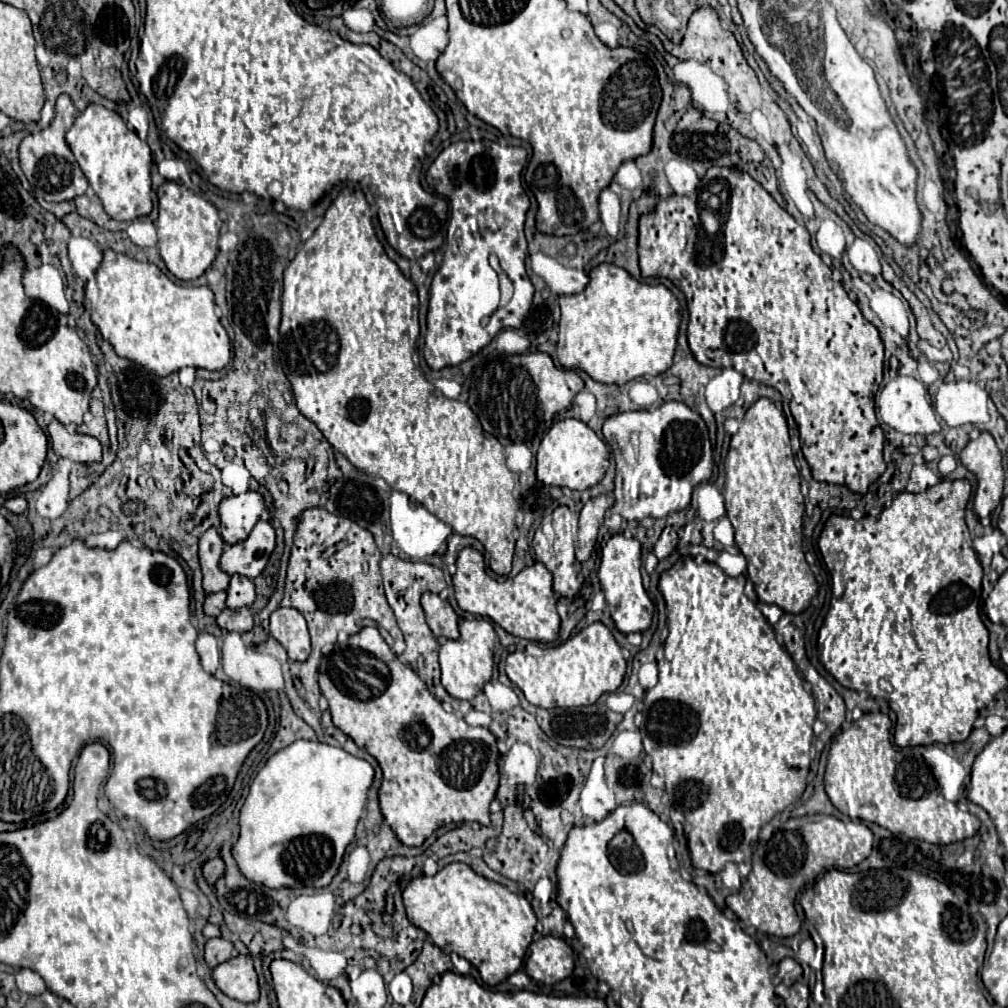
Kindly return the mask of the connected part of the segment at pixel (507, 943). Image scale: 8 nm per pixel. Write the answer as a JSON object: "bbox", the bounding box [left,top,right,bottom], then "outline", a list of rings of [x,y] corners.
{"bbox":[403,863,537,985],"outline":[[[449,863],[441,871],[437,871],[433,877],[415,877],[403,891],[405,911],[409,921],[423,929],[433,943],[443,949],[445,953],[455,951],[459,957],[465,957],[471,965],[475,965],[481,973],[481,979],[487,985],[497,985],[505,981],[511,973],[519,971],[525,959],[525,951],[529,943],[533,941],[537,917],[531,909],[531,903],[523,895],[511,893],[507,887],[489,881],[481,875],[477,875],[469,865],[465,863]]]}

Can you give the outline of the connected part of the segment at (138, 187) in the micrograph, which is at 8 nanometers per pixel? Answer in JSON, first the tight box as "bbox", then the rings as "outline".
{"bbox":[65,105,151,221],"outline":[[[89,105],[75,119],[65,139],[109,217],[131,221],[151,213],[151,149],[135,131],[127,129],[125,121],[115,111],[103,105]]]}

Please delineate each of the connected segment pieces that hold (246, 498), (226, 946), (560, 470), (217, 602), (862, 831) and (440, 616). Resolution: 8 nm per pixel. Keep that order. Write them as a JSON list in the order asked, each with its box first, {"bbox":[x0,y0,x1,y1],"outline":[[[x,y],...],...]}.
[{"bbox":[219,491,265,545],"outline":[[[247,491],[243,495],[231,495],[223,499],[219,505],[223,541],[227,545],[245,541],[263,511],[265,511],[263,497],[255,491]]]},{"bbox":[205,937,233,969],"outline":[[[221,937],[207,939],[207,943],[205,943],[205,961],[207,961],[207,965],[213,969],[213,967],[217,967],[219,963],[227,961],[227,959],[231,957],[231,951],[233,951],[231,941],[225,941],[225,939],[221,939]]]},{"bbox":[537,419,609,491],"outline":[[[561,419],[543,437],[537,451],[537,479],[545,485],[569,487],[573,491],[585,491],[597,485],[609,467],[607,445],[579,419]]]},{"bbox":[203,591,225,617],"outline":[[[219,591],[219,593],[211,593],[205,597],[205,603],[203,603],[203,611],[211,617],[217,617],[223,609],[225,609],[225,591]]]},{"bbox":[727,815,873,937],"outline":[[[805,815],[787,819],[779,829],[763,833],[753,851],[753,869],[740,891],[727,897],[727,906],[761,933],[791,937],[800,930],[801,921],[795,910],[795,897],[803,885],[813,883],[831,867],[851,869],[869,857],[873,833],[863,822],[843,823],[833,815]]]},{"bbox":[421,593,459,639],"outline":[[[423,593],[421,605],[427,617],[427,625],[431,627],[435,637],[447,637],[447,639],[457,639],[459,629],[457,629],[457,613],[449,605],[449,601],[443,601],[435,593]]]}]

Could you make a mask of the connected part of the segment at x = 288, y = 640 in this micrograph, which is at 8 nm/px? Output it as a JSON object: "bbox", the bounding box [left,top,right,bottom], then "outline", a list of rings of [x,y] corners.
{"bbox":[271,607,311,661],"outline":[[[279,607],[271,613],[271,635],[285,647],[289,659],[305,661],[311,651],[307,623],[297,609]]]}

